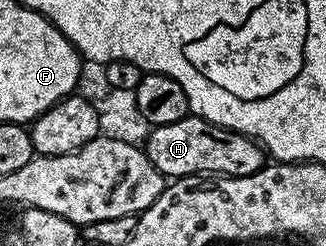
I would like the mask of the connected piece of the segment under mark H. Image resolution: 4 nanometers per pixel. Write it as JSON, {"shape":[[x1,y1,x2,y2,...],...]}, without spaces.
{"shape":[[193,115,176,123,153,126,145,139,144,152,148,160,167,179,195,175,243,177,252,175,264,164,264,150,253,137,245,137]]}

